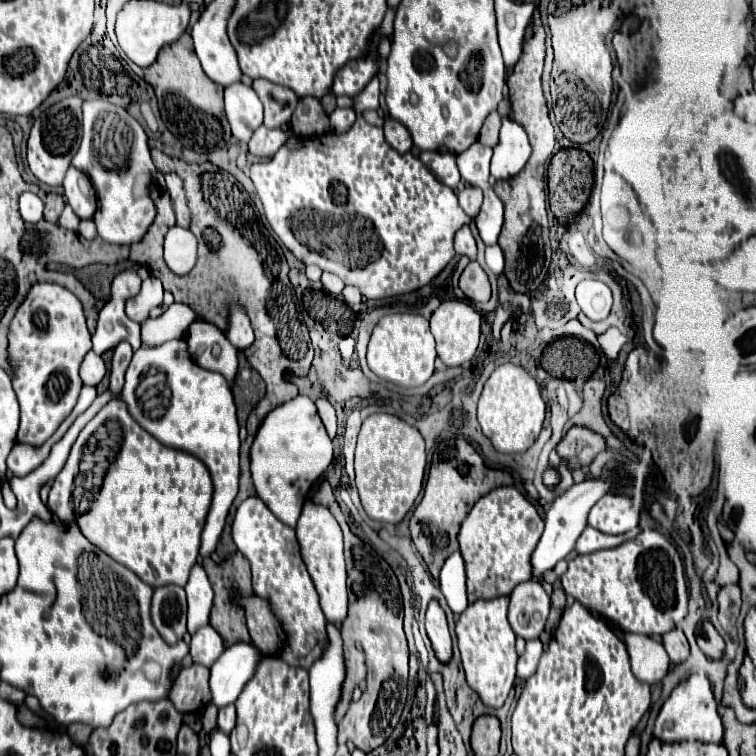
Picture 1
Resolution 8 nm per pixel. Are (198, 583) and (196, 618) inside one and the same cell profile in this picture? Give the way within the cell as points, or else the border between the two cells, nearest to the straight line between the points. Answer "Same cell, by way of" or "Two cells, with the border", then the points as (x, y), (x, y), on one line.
Same cell, by way of (202, 601)

